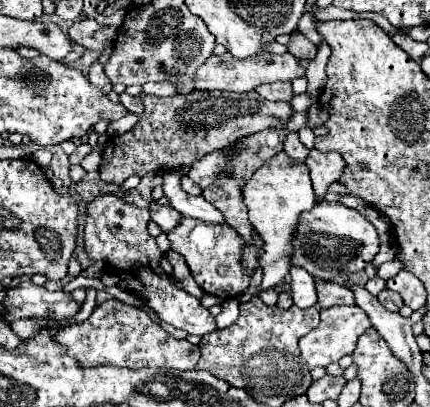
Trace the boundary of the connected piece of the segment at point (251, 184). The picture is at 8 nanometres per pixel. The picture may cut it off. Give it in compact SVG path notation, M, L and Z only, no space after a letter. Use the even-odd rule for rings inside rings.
M280 151L278 155L268 159L246 181L246 189L242 189L242 193L244 193L244 203L248 207L248 219L254 225L254 229L260 233L260 237L264 239L264 251L258 259L260 267L264 269L264 277L258 287L258 293L268 289L278 291L278 283L288 275L288 269L290 269L290 263L288 263L290 251L292 251L290 241L292 241L292 233L298 223L298 217L302 211L310 211L316 203L310 175L304 163L296 163L284 151Z

